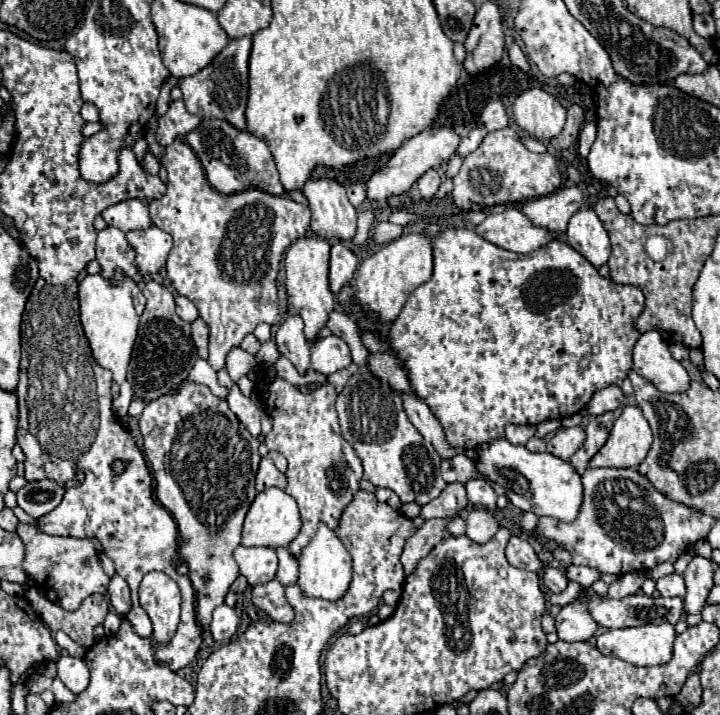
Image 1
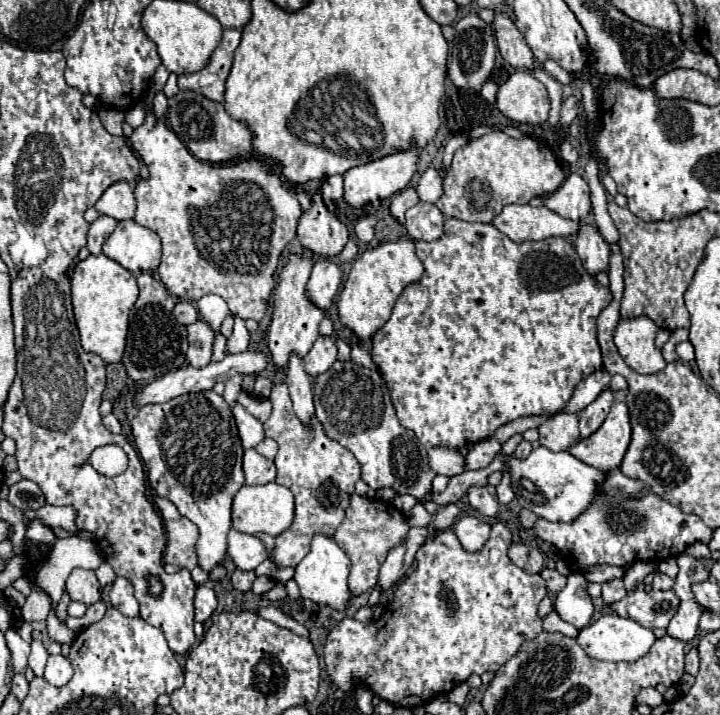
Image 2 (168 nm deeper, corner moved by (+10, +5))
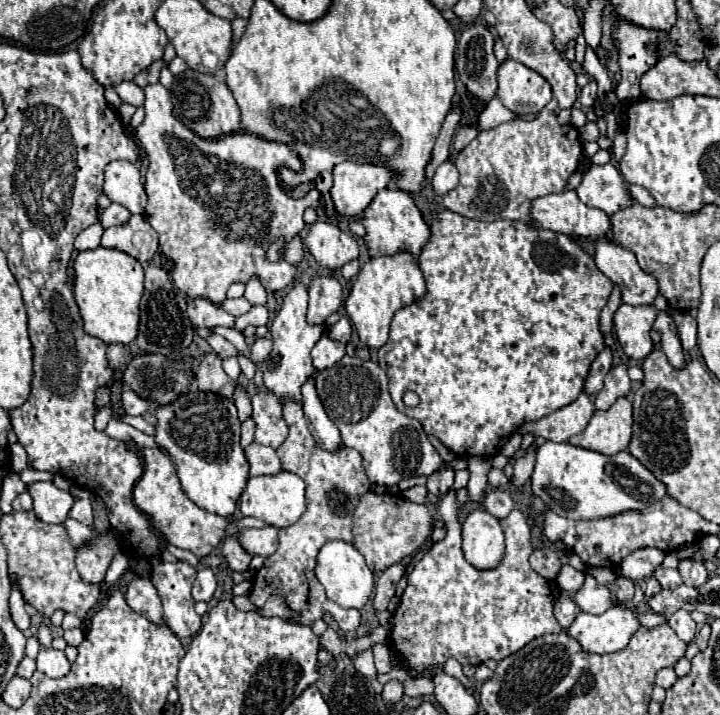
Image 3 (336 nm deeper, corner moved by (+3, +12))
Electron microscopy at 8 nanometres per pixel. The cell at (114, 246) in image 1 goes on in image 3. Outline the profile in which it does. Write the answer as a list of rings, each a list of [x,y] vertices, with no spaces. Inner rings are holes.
[[[113,202],[109,208],[105,208],[105,210],[101,212],[99,222],[101,222],[103,228],[111,228],[111,226],[119,226],[119,224],[127,222],[129,216],[131,216],[131,214],[129,214],[127,208],[123,208],[121,204],[115,204],[115,202]]]

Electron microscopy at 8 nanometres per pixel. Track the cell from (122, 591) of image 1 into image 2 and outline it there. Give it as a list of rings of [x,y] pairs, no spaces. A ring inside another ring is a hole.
[[[118,577],[110,587],[110,603],[124,615],[124,617],[138,617],[140,605],[134,597],[134,587],[128,579]]]

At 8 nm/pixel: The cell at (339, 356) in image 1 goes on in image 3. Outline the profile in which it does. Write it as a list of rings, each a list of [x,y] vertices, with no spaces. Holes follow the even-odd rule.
[[[323,334],[321,340],[315,344],[315,348],[311,350],[315,370],[331,368],[343,356],[345,356],[345,344],[337,342],[337,340],[331,340],[327,334]]]

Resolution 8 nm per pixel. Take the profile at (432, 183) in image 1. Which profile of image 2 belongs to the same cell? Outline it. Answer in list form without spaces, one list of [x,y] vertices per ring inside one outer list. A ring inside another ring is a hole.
[[[428,167],[428,169],[422,173],[422,177],[420,177],[416,189],[418,189],[420,201],[436,203],[436,201],[442,197],[442,193],[444,193],[440,173],[438,173],[434,167]]]

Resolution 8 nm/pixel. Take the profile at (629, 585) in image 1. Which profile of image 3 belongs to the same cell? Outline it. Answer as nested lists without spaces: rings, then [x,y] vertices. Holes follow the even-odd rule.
[[[617,576],[617,580],[615,580],[615,598],[619,602],[629,602],[629,600],[633,600],[633,594],[635,594],[633,580],[629,580],[625,576]]]

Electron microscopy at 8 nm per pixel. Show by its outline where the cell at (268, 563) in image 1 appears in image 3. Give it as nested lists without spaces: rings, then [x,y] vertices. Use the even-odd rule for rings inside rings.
[[[267,526],[267,528],[243,528],[239,530],[239,542],[241,546],[251,554],[251,556],[263,556],[269,558],[279,542],[277,542],[277,528],[275,526]]]

